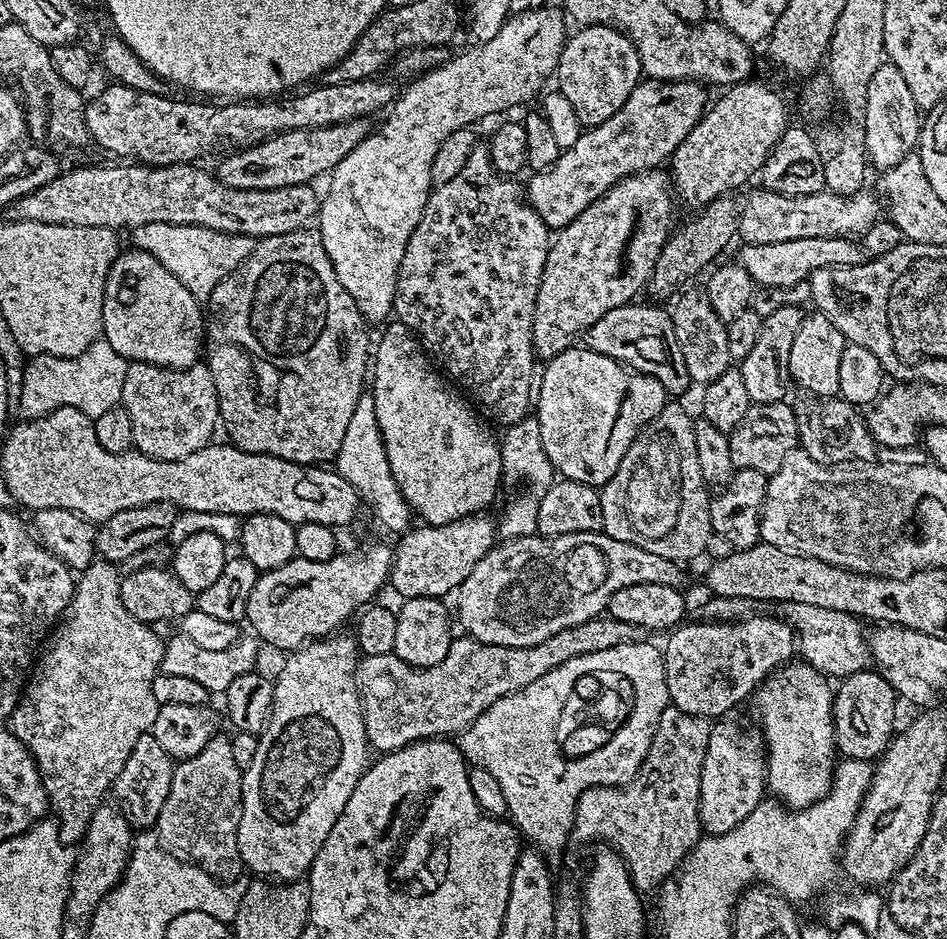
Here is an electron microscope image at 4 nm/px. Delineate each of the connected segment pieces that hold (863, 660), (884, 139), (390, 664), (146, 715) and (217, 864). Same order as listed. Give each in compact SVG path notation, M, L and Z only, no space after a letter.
M802 602L779 605L778 615L791 624L798 637L799 655L804 655L801 656L803 661L814 666L823 676L843 678L869 667L869 641L866 630L864 632L865 625L857 617L838 610L826 610L822 606L806 606Z
M885 62L878 66L878 70L874 70L874 76L870 78L866 90L862 123L864 151L873 169L893 168L898 162L913 155L914 149L920 143L922 110L914 102L914 94L910 94L910 86L906 86L906 78L902 78L902 70L898 70L898 66Z
M611 618L587 620L578 626L550 634L546 642L534 646L494 646L464 634L453 639L446 658L438 666L415 668L395 654L363 657L356 665L360 686L360 709L364 715L366 738L377 753L396 752L418 740L452 738L469 728L498 698L506 698L542 674L586 654L610 650L610 646L634 644L645 639L645 629Z
M97 558L92 561L89 568L83 569L79 573L72 600L61 614L56 627L52 629L38 659L33 663L24 691L20 701L16 703L15 710L12 711L10 721L12 733L28 747L28 753L35 758L36 764L40 767L40 774L44 778L44 789L48 795L48 803L58 821L60 841L69 846L79 845L83 841L86 830L90 826L90 818L94 818L94 810L100 807L102 801L109 795L112 783L116 781L118 774L122 774L122 766L126 766L126 758L130 758L130 750L134 750L134 742L138 742L138 738L151 733L152 723L161 706L154 698L152 687L154 686L154 678L161 671L165 641L160 640L159 634L156 633L159 631L153 625L143 624L141 620L130 614L130 610L126 610L120 597L120 580L118 575L116 576L116 568L115 563Z
M213 736L198 755L179 761L173 767L170 794L166 794L162 814L158 814L154 825L159 839L173 853L207 868L217 880L235 881L235 876L242 872L236 854L236 835L243 785L237 769L230 766L229 737Z

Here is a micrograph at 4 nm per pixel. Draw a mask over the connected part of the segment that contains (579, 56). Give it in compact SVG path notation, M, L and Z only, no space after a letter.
M589 24L581 27L567 37L560 55L560 64L554 73L558 91L574 106L574 114L578 114L581 125L593 128L610 114L618 114L630 98L630 94L642 79L640 59L634 42L625 32L612 28L609 24Z

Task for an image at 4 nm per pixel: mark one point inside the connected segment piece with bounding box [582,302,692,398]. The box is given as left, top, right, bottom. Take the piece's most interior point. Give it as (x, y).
(642, 338)

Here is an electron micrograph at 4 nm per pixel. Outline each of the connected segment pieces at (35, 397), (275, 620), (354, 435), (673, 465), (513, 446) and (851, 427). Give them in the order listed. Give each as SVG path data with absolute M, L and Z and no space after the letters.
M98 338L86 350L82 350L82 354L78 354L74 358L58 358L57 356L34 356L27 361L28 365L24 368L24 377L20 380L20 416L36 420L39 416L50 414L54 410L58 410L62 406L74 406L74 410L82 410L82 414L95 418L98 414L106 414L106 410L117 407L120 404L120 395L122 394L122 382L126 382L126 370L129 361L122 358L122 354L118 354L118 350L114 350L114 346L110 346L110 342L103 338Z
M372 544L365 552L352 552L349 556L338 554L326 562L310 562L306 558L297 556L296 559L286 562L286 566L278 566L269 572L257 575L254 590L250 590L248 603L247 623L252 623L251 631L265 645L272 648L281 648L284 654L303 648L305 644L331 636L344 623L351 621L358 610L363 609L369 602L375 601L380 587L389 583L392 575L393 549L384 544Z
M361 395L358 406L354 410L354 418L350 418L350 426L346 426L346 438L335 458L334 468L342 478L346 478L346 482L350 482L356 487L367 507L368 504L372 507L377 522L386 531L396 532L395 534L403 534L408 531L414 516L402 498L400 487L394 482L394 474L390 470L390 462L386 458L384 439L376 421L372 395Z
M680 402L665 404L661 412L636 435L630 450L626 450L626 461L628 463L614 470L614 478L599 489L602 531L618 542L642 546L642 550L650 550L650 554L662 554L662 558L677 562L703 557L707 550L706 540L713 533L708 509L710 492L699 469L694 420L688 417Z
M529 414L518 423L511 425L502 436L500 445L500 467L503 475L512 480L521 480L524 489L504 508L504 517L498 520L498 536L501 541L535 536L538 533L538 506L542 506L542 498L546 490L554 482L554 469L550 458L546 458L546 450L542 450L542 434L538 434L538 422L535 415Z
M838 396L804 399L795 405L795 420L798 422L799 447L808 457L828 467L845 465L846 454L854 454L855 461L860 464L873 463L877 459L878 446L856 406Z

